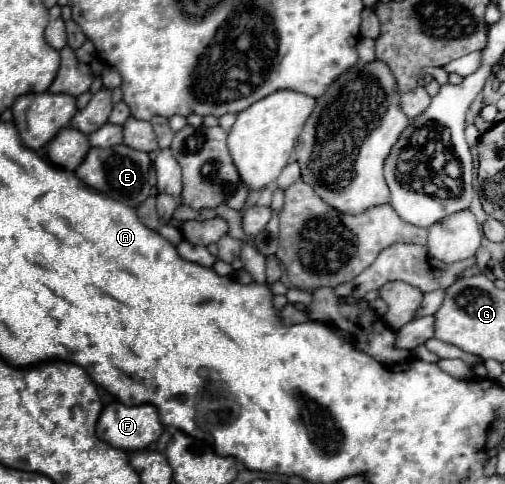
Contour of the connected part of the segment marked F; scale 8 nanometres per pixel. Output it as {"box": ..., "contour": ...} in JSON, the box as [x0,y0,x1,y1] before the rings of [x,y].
{"box":[96,402,162,452],"contour":[[[112,402],[102,410],[96,432],[100,440],[114,448],[138,452],[160,438],[162,422],[152,404],[124,406],[122,402]]]}

